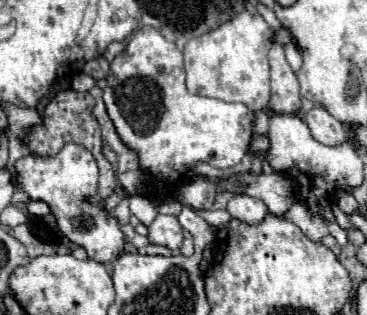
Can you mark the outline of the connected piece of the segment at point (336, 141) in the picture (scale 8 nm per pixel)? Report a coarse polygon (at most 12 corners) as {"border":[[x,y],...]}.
{"border":[[322,107],[304,115],[312,137],[324,145],[348,139],[342,123]]}

